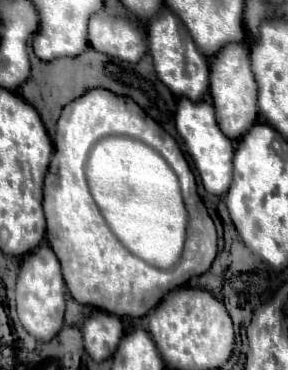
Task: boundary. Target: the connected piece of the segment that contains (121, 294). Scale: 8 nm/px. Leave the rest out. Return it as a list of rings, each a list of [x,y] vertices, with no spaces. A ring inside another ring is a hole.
[[[93,88],[61,110],[55,134],[55,154],[43,186],[43,210],[46,239],[61,262],[63,278],[71,296],[81,304],[91,304],[117,316],[147,314],[169,290],[179,288],[191,276],[207,272],[217,254],[215,224],[197,194],[195,176],[179,144],[133,98],[113,94],[107,88]],[[107,136],[131,136],[155,148],[169,162],[181,182],[183,200],[189,212],[187,240],[179,264],[169,270],[159,270],[155,266],[149,266],[141,258],[135,258],[115,238],[115,234],[111,234],[111,228],[107,226],[103,214],[99,212],[89,192],[85,178],[85,162],[95,142]]]

